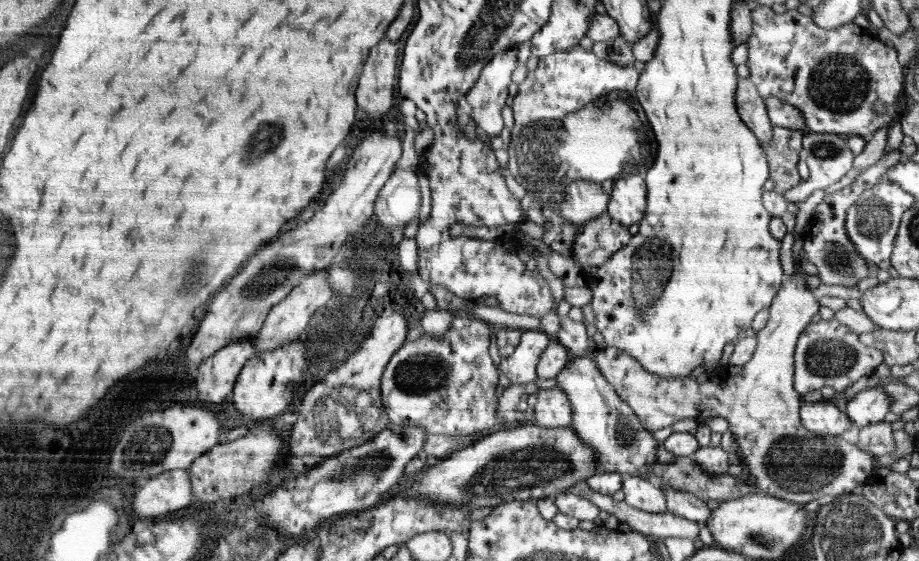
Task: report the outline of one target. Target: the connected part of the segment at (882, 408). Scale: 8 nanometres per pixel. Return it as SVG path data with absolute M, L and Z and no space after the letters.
M883 387L868 388L847 402L846 416L854 422L856 429L864 428L890 418L892 401Z

